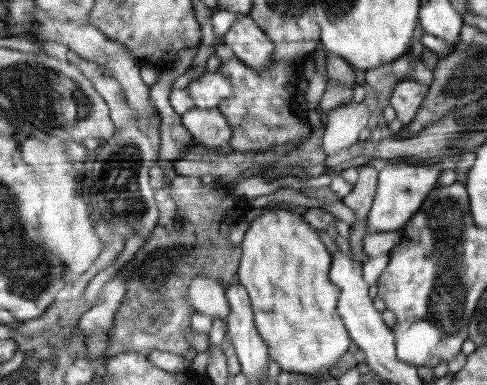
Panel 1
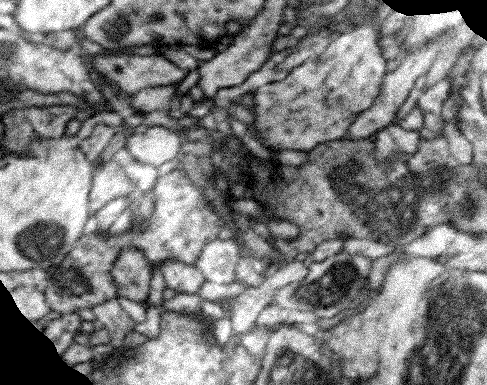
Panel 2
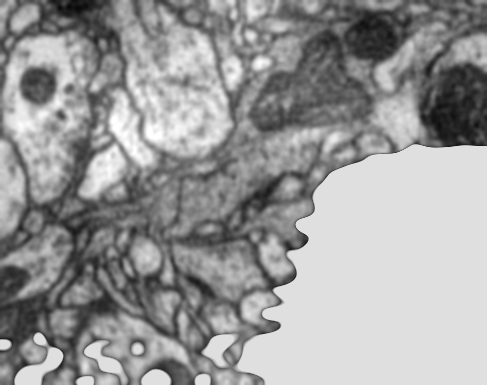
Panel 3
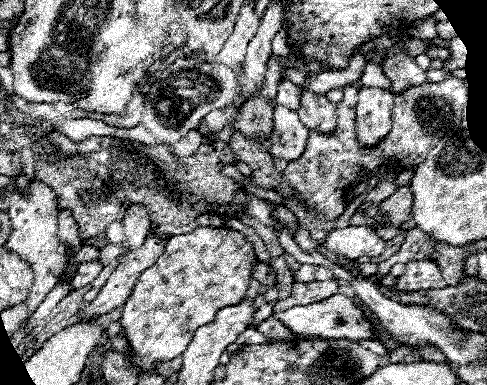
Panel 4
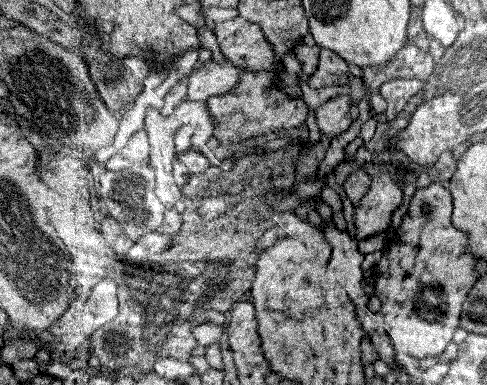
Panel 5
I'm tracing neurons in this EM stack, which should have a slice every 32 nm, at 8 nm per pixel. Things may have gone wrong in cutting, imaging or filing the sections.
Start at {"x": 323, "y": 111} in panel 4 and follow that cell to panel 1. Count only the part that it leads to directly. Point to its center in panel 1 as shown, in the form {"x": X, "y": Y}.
{"x": 206, "y": 92}

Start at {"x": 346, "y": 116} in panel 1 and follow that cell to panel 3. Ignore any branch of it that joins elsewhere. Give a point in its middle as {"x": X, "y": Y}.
{"x": 144, "y": 254}

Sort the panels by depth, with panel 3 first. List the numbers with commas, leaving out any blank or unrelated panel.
3, 5, 2, 4, 1

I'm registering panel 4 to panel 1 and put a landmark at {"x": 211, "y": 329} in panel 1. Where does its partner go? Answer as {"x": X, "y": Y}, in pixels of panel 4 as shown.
{"x": 116, "y": 241}

